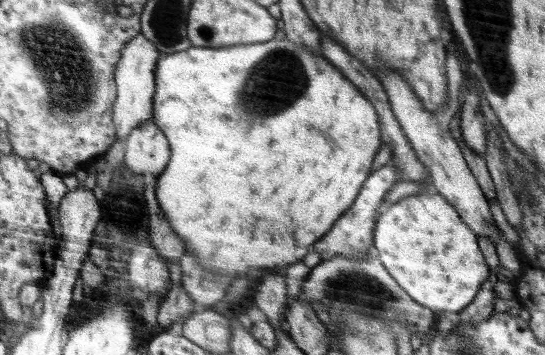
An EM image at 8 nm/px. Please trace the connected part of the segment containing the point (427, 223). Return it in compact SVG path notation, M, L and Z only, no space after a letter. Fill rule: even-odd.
M428 190L395 202L377 220L373 246L394 280L418 300L418 304L436 310L452 312L466 308L480 284L488 278L488 262L478 250L476 236L440 193ZM386 260L386 262L384 262ZM428 260L432 266L428 266Z

